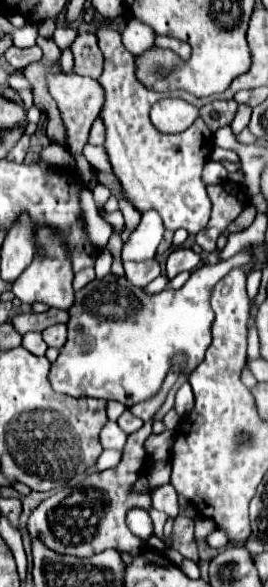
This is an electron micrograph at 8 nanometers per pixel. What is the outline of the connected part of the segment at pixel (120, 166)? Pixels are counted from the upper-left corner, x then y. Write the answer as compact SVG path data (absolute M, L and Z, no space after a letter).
M114 28L96 30L100 50L104 54L104 72L98 82L104 88L104 106L100 118L106 126L106 152L114 174L122 182L122 188L132 206L144 214L156 210L166 230L188 230L190 236L200 232L210 218L210 198L206 186L200 180L202 168L208 162L214 146L214 134L204 120L196 120L188 130L180 134L162 134L150 122L150 108L162 98L184 98L194 106L204 106L208 98L196 98L188 92L152 92L146 90L134 76L134 56L122 44L120 32Z

